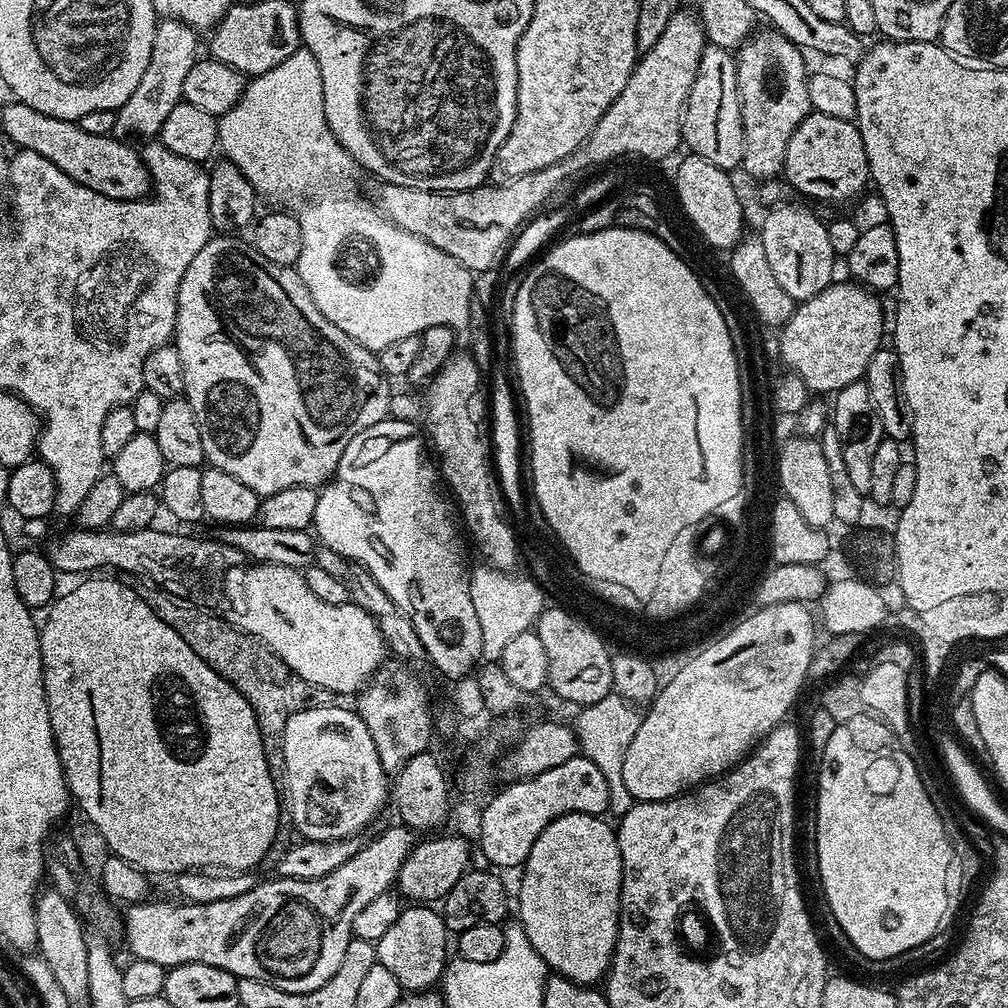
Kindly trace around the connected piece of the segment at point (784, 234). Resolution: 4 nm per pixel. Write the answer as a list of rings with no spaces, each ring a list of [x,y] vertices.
[[[781,202],[767,209],[758,228],[762,238],[762,247],[766,250],[766,262],[774,269],[774,278],[790,298],[797,302],[814,298],[833,283],[832,271],[836,268],[838,257],[830,247],[830,238],[826,235],[827,223],[819,220],[808,208],[799,208],[796,204]]]

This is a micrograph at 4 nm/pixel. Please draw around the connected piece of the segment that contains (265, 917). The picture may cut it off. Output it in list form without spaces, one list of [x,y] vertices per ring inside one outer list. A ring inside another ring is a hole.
[[[395,827],[378,833],[369,844],[367,841],[358,850],[358,854],[354,854],[354,858],[350,858],[350,862],[342,862],[338,870],[330,870],[330,874],[322,878],[264,878],[246,890],[246,894],[238,894],[238,898],[226,898],[222,902],[167,904],[153,898],[137,902],[127,909],[128,913],[123,913],[122,940],[128,943],[135,959],[158,962],[158,966],[166,970],[202,962],[206,966],[218,966],[237,978],[270,982],[270,986],[278,986],[278,990],[286,990],[290,994],[318,990],[318,986],[330,982],[330,978],[334,978],[334,970],[342,966],[346,946],[354,938],[352,927],[358,910],[393,887],[402,862],[418,842],[417,833],[411,828]]]

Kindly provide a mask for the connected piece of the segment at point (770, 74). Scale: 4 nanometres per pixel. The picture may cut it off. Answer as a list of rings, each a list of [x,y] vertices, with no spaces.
[[[753,31],[752,35],[740,45],[738,49],[738,94],[740,95],[740,109],[742,110],[742,126],[744,127],[744,162],[742,172],[753,176],[756,182],[763,182],[779,177],[784,171],[786,146],[790,142],[790,134],[798,130],[801,122],[807,118],[810,111],[808,102],[808,78],[810,68],[804,65],[805,53],[797,48],[790,38],[781,32]]]

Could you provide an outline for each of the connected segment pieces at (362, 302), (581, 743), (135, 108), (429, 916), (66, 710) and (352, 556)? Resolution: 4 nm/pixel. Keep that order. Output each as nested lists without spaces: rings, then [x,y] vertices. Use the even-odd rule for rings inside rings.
[[[299,48],[286,61],[279,63],[274,70],[255,77],[245,85],[242,98],[224,116],[219,117],[220,138],[218,148],[221,153],[254,186],[261,197],[273,200],[273,205],[287,210],[298,218],[302,226],[302,254],[298,254],[298,262],[294,265],[296,272],[306,282],[306,290],[310,290],[310,298],[314,298],[314,306],[322,310],[322,314],[338,330],[342,330],[350,338],[354,338],[363,348],[379,354],[390,342],[398,342],[398,338],[419,336],[430,326],[467,325],[470,313],[470,302],[474,299],[472,292],[473,273],[463,268],[450,254],[438,250],[438,246],[430,246],[422,238],[402,230],[394,222],[387,220],[375,203],[360,197],[356,189],[356,172],[358,165],[352,155],[334,138],[330,126],[326,122],[325,108],[322,102],[321,71],[317,59],[305,48]],[[292,128],[291,134],[286,129]],[[347,232],[361,232],[363,236],[373,235],[381,256],[384,256],[384,276],[380,276],[380,284],[367,287],[366,290],[348,288],[341,283],[333,265],[333,255],[340,236]]]
[[[610,694],[593,704],[583,705],[579,709],[574,723],[576,743],[579,751],[598,770],[602,770],[602,778],[606,778],[606,786],[610,790],[608,812],[619,818],[626,815],[633,806],[630,790],[626,790],[626,782],[622,782],[622,762],[626,758],[626,750],[630,750],[630,742],[634,742],[634,734],[638,734],[638,726],[642,719],[642,712],[635,704],[626,698]]]
[[[161,19],[154,30],[154,50],[150,50],[150,66],[142,74],[142,82],[138,82],[138,90],[130,94],[130,98],[116,113],[117,129],[137,128],[140,132],[155,133],[166,122],[166,114],[174,110],[174,106],[182,103],[182,86],[186,82],[186,73],[198,59],[196,53],[197,29],[181,20]]]
[[[404,906],[401,907],[398,914],[398,922],[394,922],[394,926],[390,926],[390,930],[386,930],[386,934],[382,934],[382,938],[375,941],[376,946],[376,962],[382,966],[386,966],[386,970],[390,970],[390,974],[394,974],[394,978],[398,978],[401,989],[405,993],[423,992],[431,989],[433,986],[441,983],[444,974],[444,965],[450,959],[450,933],[446,925],[444,925],[443,915],[439,911],[436,912],[432,906]]]
[[[84,578],[77,588],[72,588],[68,593],[57,595],[47,609],[48,617],[42,620],[40,628],[40,653],[42,654],[42,662],[44,663],[44,693],[48,699],[48,713],[50,714],[50,726],[52,733],[56,739],[56,749],[60,755],[60,761],[64,767],[64,778],[68,781],[68,790],[73,801],[80,803],[82,811],[88,815],[90,823],[96,827],[96,832],[102,839],[108,843],[107,851],[113,856],[121,856],[126,862],[130,862],[141,872],[145,874],[153,874],[152,872],[172,872],[171,874],[179,874],[181,872],[190,872],[193,870],[227,870],[229,872],[247,872],[255,869],[261,862],[266,850],[270,848],[270,844],[274,841],[275,830],[279,824],[279,795],[275,792],[274,782],[271,781],[270,772],[266,766],[266,757],[263,753],[262,738],[259,736],[259,726],[256,721],[254,710],[251,704],[245,698],[243,692],[239,692],[227,676],[221,676],[216,669],[212,668],[204,661],[202,656],[194,654],[192,645],[187,644],[179,631],[168,625],[167,619],[162,615],[159,616],[134,589],[128,584],[123,584],[120,580],[96,580],[100,578]]]
[[[389,418],[370,426],[366,430],[362,430],[362,434],[350,438],[350,446],[346,446],[346,450],[342,454],[342,462],[338,462],[336,467],[336,473],[331,480],[327,481],[319,489],[318,506],[314,510],[312,523],[315,535],[323,547],[334,550],[339,556],[343,556],[345,560],[352,564],[360,564],[374,578],[374,582],[378,582],[378,586],[382,586],[382,590],[386,590],[386,594],[390,594],[390,602],[394,602],[394,606],[398,606],[398,610],[402,610],[402,614],[406,614],[406,618],[410,618],[410,622],[424,647],[425,657],[429,661],[432,659],[433,666],[449,682],[455,682],[471,677],[474,669],[481,663],[482,626],[478,626],[478,614],[474,610],[474,602],[470,602],[470,586],[468,585],[470,563],[468,564],[467,558],[464,557],[465,537],[462,535],[457,513],[454,511],[449,497],[442,491],[442,477],[433,457],[430,455],[429,449],[426,447],[425,437],[421,435],[418,428],[418,433],[416,433],[415,427],[417,428],[417,425],[413,421]]]

